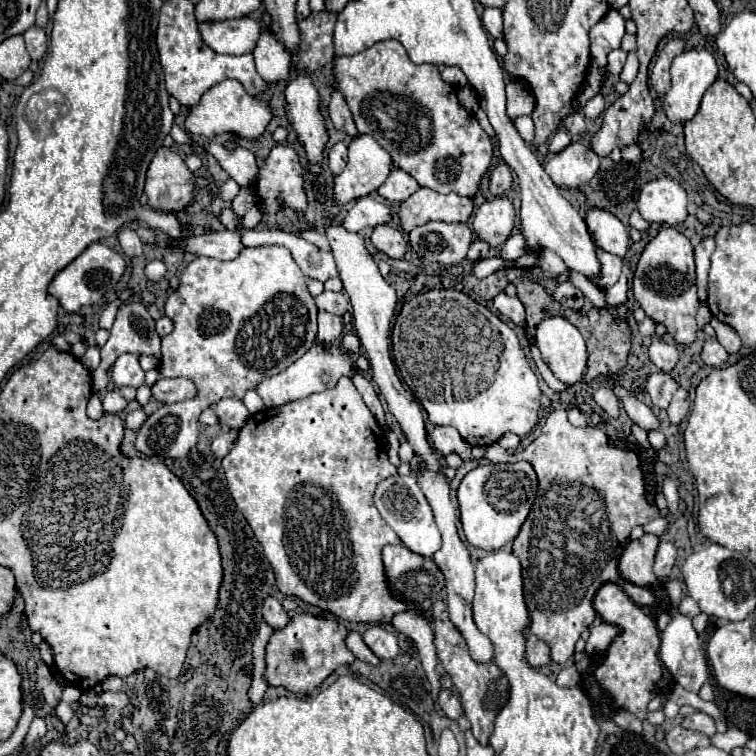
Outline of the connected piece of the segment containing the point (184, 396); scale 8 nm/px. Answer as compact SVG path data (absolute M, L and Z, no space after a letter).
M160 378L150 390L152 390L154 400L162 404L188 400L196 394L194 382L188 378Z

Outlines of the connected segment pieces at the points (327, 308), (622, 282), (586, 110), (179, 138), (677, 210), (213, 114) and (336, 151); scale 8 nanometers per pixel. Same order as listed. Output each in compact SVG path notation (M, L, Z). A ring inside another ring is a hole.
M324 290L320 296L316 296L316 306L318 306L318 310L342 316L348 310L348 300L346 300L344 292L326 292Z
M624 264L618 284L613 285L604 292L604 300L606 300L606 304L608 304L608 306L616 306L616 304L622 304L622 302L627 301L627 280L628 264Z
M596 94L594 98L590 98L590 100L582 106L580 112L582 112L586 118L592 118L592 120L594 120L594 118L598 118L598 116L604 112L604 108L606 108L606 106L604 106L604 96L602 96L602 94Z
M176 124L172 126L170 136L174 138L174 142L176 142L176 144L184 144L184 142L186 142L186 144L190 144L190 146L196 146L196 142L190 138L190 134L188 134L186 130L182 130L180 126L176 126Z
M672 178L650 180L638 196L638 212L646 222L676 226L688 216L686 190Z
M224 80L216 86L212 86L212 90L206 90L202 94L200 102L188 110L184 126L194 136L204 136L208 140L222 134L222 132L232 132L240 138L250 138L252 140L252 138L262 136L262 132L266 130L266 124L270 122L270 118L272 118L272 112L270 112L266 102L246 94L244 86L240 86L240 82Z
M336 142L330 150L328 150L328 168L332 174L340 174L346 166L346 144L344 142Z

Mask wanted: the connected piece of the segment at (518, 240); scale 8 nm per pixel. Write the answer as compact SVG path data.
M516 232L516 234L512 234L512 236L506 240L506 244L502 246L502 258L504 258L504 260L516 260L516 258L520 258L520 256L524 256L524 254L538 254L538 256L540 256L538 250L528 250L528 246L524 246L524 236L522 236L522 232Z

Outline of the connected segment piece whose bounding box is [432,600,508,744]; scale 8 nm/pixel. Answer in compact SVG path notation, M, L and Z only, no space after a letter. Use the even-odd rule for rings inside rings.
M442 600L432 604L432 628L434 628L434 646L436 646L438 660L442 662L444 670L448 672L448 676L452 678L452 682L460 694L460 702L472 724L472 734L480 744L488 744L488 738L494 730L496 714L508 702L508 678L504 678L504 672L494 662L480 664L480 662L472 660L472 656L468 652L468 644L466 644L464 636L460 634L460 630L450 622L448 608Z

